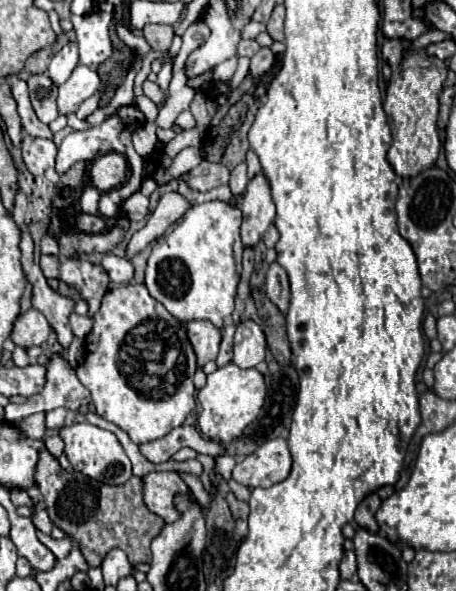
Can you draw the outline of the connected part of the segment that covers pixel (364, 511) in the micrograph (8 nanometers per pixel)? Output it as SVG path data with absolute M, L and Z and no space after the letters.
M369 493L369 495L359 503L359 507L357 507L357 511L355 511L355 523L361 525L361 527L365 527L365 529L369 529L369 531L373 531L373 533L377 533L379 529L377 529L377 523L375 523L375 517L373 517L373 515L375 515L379 503L381 503L379 495L377 495L377 493Z

